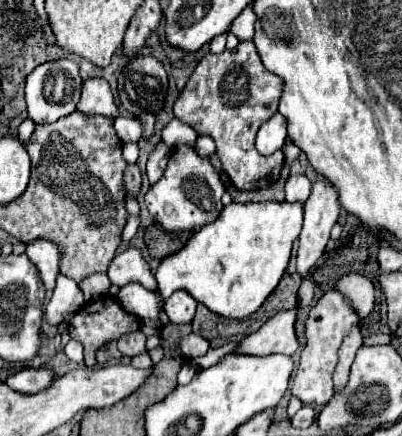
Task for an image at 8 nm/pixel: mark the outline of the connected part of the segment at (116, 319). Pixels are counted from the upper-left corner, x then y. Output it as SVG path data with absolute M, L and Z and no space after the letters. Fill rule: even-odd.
M104 297L94 303L84 305L70 319L70 339L76 339L84 345L84 363L86 367L96 365L96 351L102 349L108 341L120 339L124 333L140 329L140 319L126 313L114 297Z

